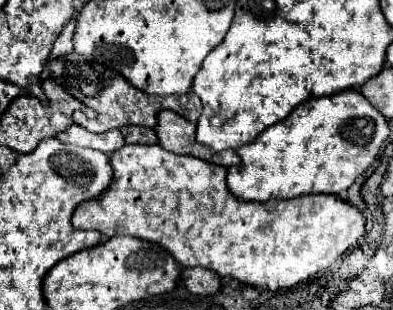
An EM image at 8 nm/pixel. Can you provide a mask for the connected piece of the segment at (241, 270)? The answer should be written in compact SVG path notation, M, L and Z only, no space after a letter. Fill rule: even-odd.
M124 145L112 153L110 163L114 169L112 185L96 199L76 207L72 215L76 229L94 229L108 237L132 235L146 239L162 245L182 267L206 267L222 277L232 277L258 289L276 291L306 281L328 269L364 235L364 215L338 195L246 203L228 191L224 167L188 155L174 155L160 145Z

